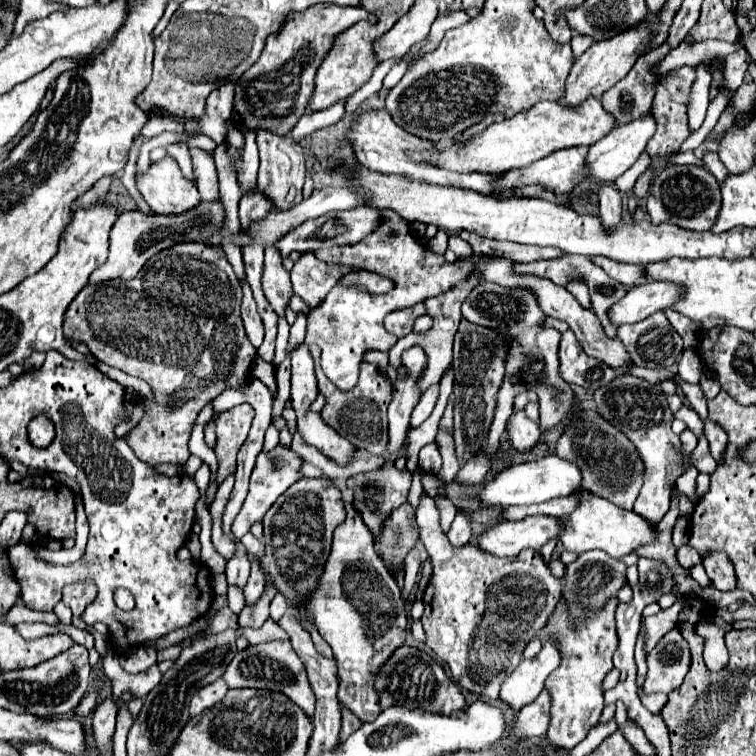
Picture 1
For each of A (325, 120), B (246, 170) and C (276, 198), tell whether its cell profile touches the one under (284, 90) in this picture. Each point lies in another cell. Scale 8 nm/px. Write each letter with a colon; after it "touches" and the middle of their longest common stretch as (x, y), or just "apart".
A: touches (299, 120)
B: touches (249, 127)
C: touches (273, 132)

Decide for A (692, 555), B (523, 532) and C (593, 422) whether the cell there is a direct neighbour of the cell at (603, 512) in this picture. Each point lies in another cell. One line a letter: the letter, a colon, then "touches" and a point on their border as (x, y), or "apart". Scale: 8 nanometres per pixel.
A: apart
B: touches (562, 529)
C: touches (610, 500)

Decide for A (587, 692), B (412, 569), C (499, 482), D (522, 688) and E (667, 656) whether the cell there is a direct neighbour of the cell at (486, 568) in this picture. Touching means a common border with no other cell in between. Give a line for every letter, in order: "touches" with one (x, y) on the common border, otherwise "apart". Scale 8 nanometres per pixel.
A: touches (549, 616)
B: touches (425, 548)
C: apart
D: touches (508, 676)
E: apart

